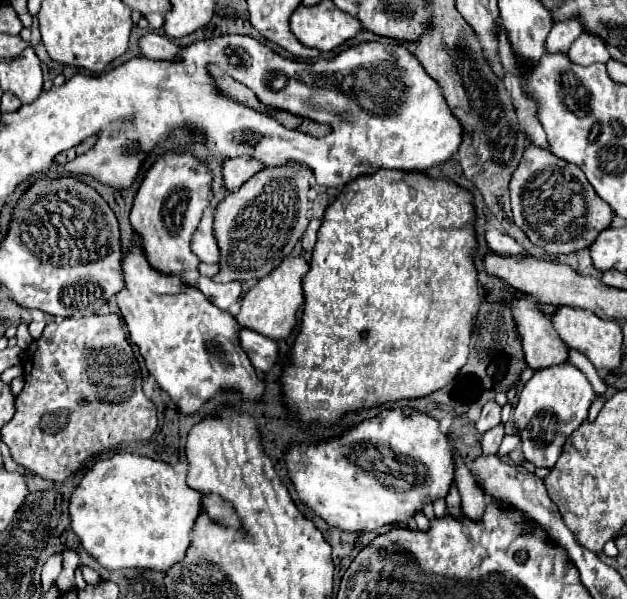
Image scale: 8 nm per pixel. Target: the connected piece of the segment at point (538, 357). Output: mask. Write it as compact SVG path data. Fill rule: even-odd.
M508 295L506 303L512 309L512 317L514 317L514 323L516 323L516 333L520 337L524 359L526 359L526 365L530 369L538 371L538 369L546 369L546 367L552 367L552 365L562 365L562 363L568 361L568 345L558 337L558 333L554 331L552 319L546 317L538 309L534 299L530 299L526 295Z

